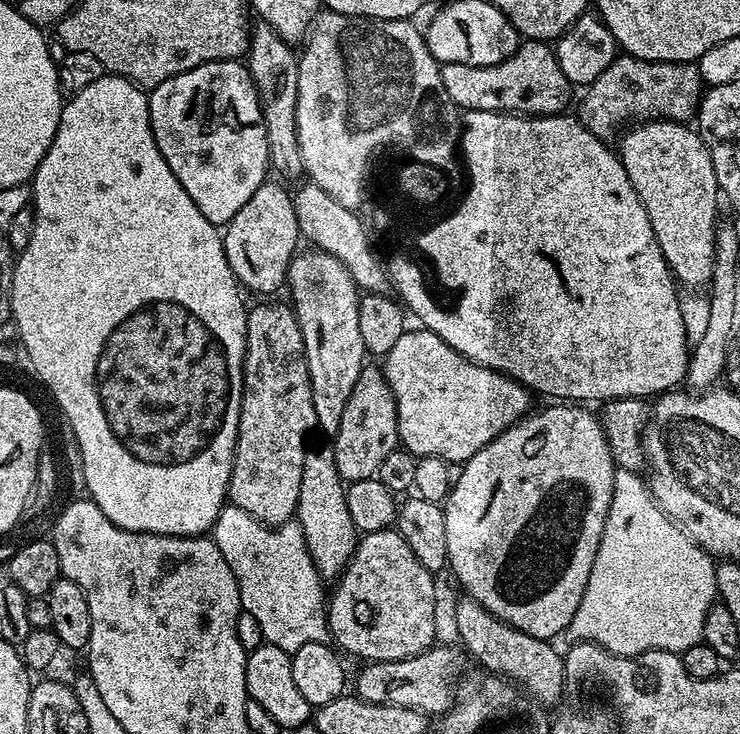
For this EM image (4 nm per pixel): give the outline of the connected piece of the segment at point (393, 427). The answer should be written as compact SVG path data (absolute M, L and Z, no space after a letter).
M366 366L358 374L358 382L354 382L346 411L342 413L342 422L330 443L334 462L338 462L338 474L346 482L373 479L379 473L382 462L386 462L387 456L400 444L396 399L379 367Z

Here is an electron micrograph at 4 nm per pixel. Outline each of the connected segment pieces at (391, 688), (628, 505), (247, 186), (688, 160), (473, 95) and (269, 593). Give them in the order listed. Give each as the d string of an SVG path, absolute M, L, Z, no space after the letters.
M433 646L427 648L422 654L414 654L410 658L402 658L401 660L377 660L368 662L363 665L364 668L356 676L355 695L366 702L374 702L375 704L393 704L394 706L402 706L410 710L418 710L425 714L443 714L456 703L458 699L458 688L456 692L456 679L460 676L460 656L461 653L455 652L452 648L439 648Z
M617 468L602 542L598 542L590 582L586 582L586 594L582 594L582 602L578 602L578 611L574 613L567 635L573 636L571 639L576 642L602 646L615 656L637 656L643 652L682 654L690 646L703 641L708 611L717 600L713 557L697 546L684 529L665 514L640 472Z
M215 60L186 70L174 78L166 78L166 82L162 82L158 87L148 92L148 109L150 110L150 126L154 130L154 142L158 142L158 150L162 150L162 158L166 158L166 166L170 166L170 170L174 170L174 178L178 178L178 182L182 182L182 190L186 190L186 194L190 194L194 206L198 206L198 210L202 210L202 214L206 214L210 223L217 226L227 226L230 218L234 218L234 214L238 214L238 210L242 210L242 206L246 206L246 202L250 202L254 190L258 190L258 186L266 183L267 176L264 175L269 175L270 172L268 147L266 146L266 126L262 118L260 99L247 67L240 60Z
M654 120L639 126L619 141L620 161L642 206L646 206L650 226L654 226L673 277L681 285L689 284L689 289L703 289L700 287L705 287L714 274L716 211L722 205L710 150L695 127L679 120Z
M525 39L516 53L494 66L462 66L461 64L440 65L442 86L446 86L446 94L454 98L456 108L460 110L486 110L487 112L511 112L525 116L555 116L563 113L574 92L573 85L568 83L566 74L562 74L562 66L558 66L555 51L543 40Z
M228 502L218 514L210 536L216 541L218 550L222 550L222 558L226 558L226 566L234 570L241 609L250 613L258 621L267 643L291 654L297 652L301 646L306 646L306 642L327 644L332 640L332 631L328 629L326 588L324 592L326 584L319 570L314 566L314 558L310 556L310 550L306 546L306 538L299 520L293 518L287 520L285 524L275 526L263 524L258 522L258 518L246 514L246 510Z

